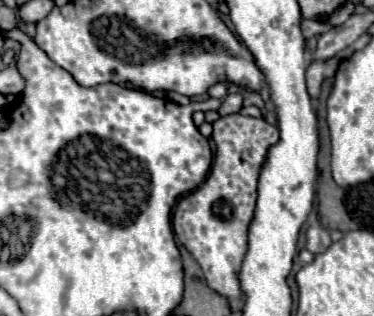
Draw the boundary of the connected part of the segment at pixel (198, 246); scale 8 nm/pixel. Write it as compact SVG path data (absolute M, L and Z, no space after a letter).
M234 113L214 123L212 139L216 141L212 171L200 187L180 199L172 227L180 243L202 267L208 287L226 299L236 299L242 295L238 273L248 251L248 225L254 219L260 169L266 161L268 149L280 139L280 133L264 119Z

